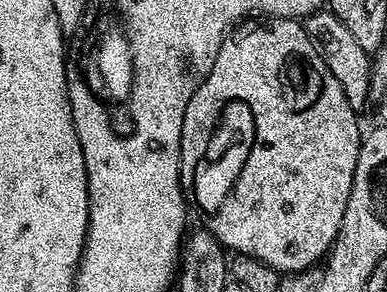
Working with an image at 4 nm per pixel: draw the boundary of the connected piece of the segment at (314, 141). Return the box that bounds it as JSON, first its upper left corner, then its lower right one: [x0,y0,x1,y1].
[179,16,361,275]

